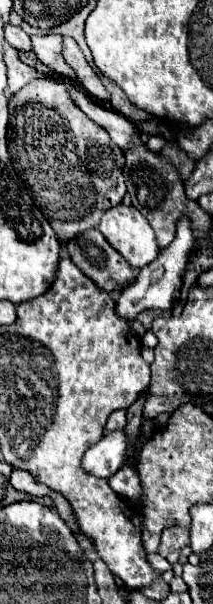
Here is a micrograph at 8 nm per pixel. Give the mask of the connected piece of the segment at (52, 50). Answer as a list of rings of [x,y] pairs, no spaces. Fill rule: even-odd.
[[[48,33],[48,35],[40,35],[40,37],[32,37],[30,43],[32,43],[32,53],[38,57],[40,63],[44,63],[48,69],[60,73],[60,75],[66,75],[66,77],[74,77],[68,69],[68,65],[64,63],[64,57],[62,57],[62,35],[56,35],[56,33]]]

